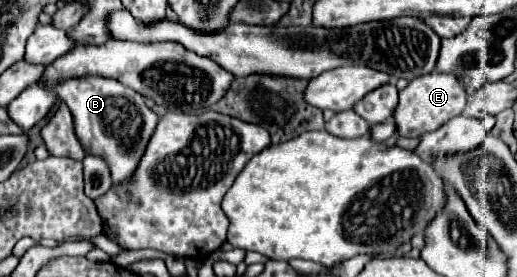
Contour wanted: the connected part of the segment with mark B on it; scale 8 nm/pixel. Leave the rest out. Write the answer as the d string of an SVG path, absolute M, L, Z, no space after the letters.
M99 76L59 80L55 84L55 90L59 100L63 100L73 114L75 134L81 140L85 152L109 158L113 182L129 178L129 174L137 168L137 162L145 152L145 146L159 120L159 116L145 106L143 96L113 78L99 80Z

